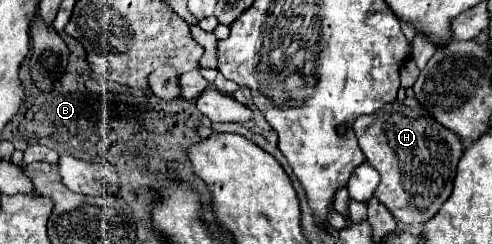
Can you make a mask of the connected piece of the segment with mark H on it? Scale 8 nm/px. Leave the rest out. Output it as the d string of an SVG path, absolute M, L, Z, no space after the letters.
M406 98L404 102L394 100L376 114L360 116L354 122L354 134L358 138L358 146L364 152L366 160L380 172L382 180L376 190L376 198L390 210L390 214L398 222L408 226L424 224L450 198L454 176L456 176L456 164L462 156L460 138L448 128L444 128L442 124L438 124L414 98Z

